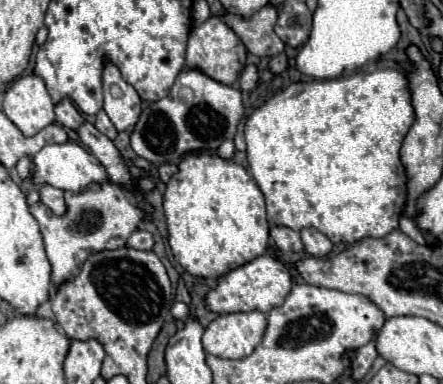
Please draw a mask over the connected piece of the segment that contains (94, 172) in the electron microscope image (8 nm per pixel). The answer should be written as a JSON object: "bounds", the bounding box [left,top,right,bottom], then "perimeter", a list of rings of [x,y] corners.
{"bounds":[32,141,112,191],"perimeter":[[[68,141],[62,145],[46,145],[40,149],[32,163],[32,173],[36,183],[50,183],[62,191],[82,191],[90,183],[112,183],[102,163],[82,145]]]}

